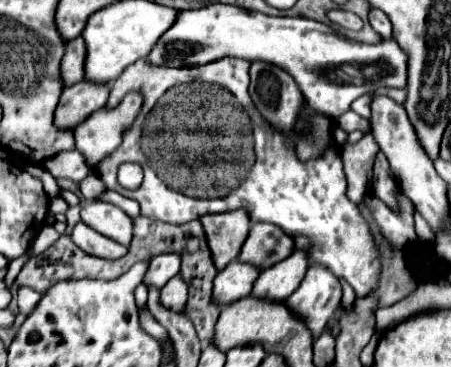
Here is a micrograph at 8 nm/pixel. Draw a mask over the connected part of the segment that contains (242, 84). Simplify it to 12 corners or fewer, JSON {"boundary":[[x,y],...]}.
{"boundary":[[226,57],[198,67],[192,79],[222,83],[242,107],[248,95],[248,61]]}

